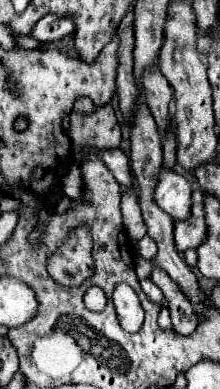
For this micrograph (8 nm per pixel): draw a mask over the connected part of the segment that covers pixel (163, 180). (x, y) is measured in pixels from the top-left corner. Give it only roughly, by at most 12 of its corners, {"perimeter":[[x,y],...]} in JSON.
{"perimeter":[[159,173],[155,203],[173,219],[191,217],[191,183]]}

